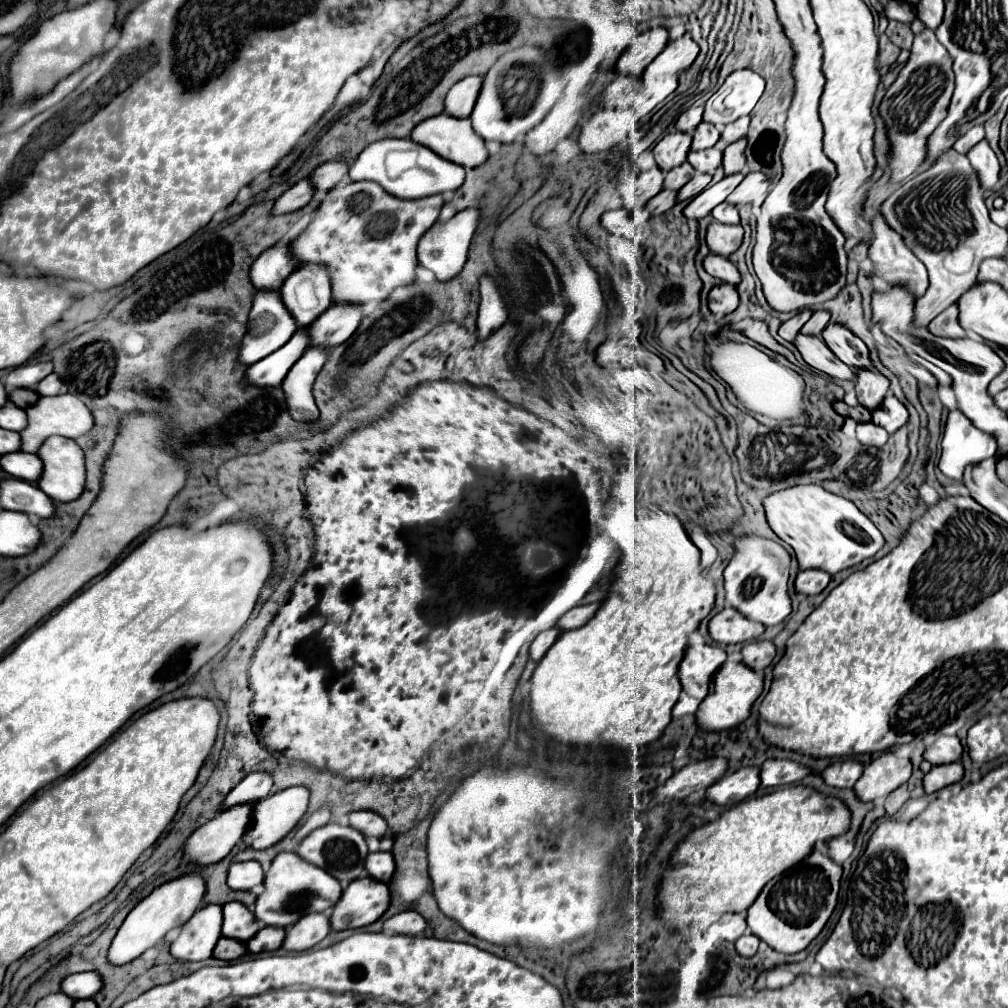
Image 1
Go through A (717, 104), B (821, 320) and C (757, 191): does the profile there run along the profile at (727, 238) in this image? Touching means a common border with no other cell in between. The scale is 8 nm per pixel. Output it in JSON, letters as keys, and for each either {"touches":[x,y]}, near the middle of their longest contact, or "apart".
{"A":"apart","B":"apart","C":"apart"}

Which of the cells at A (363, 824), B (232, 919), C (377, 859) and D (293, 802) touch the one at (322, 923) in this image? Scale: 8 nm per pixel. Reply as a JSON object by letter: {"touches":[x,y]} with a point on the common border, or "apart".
{"A":"apart","B":"apart","C":"apart","D":"apart"}

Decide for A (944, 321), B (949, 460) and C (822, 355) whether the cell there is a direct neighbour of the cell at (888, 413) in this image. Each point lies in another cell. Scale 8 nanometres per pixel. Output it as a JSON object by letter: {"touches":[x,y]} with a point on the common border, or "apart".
{"A":"apart","B":"apart","C":"apart"}

